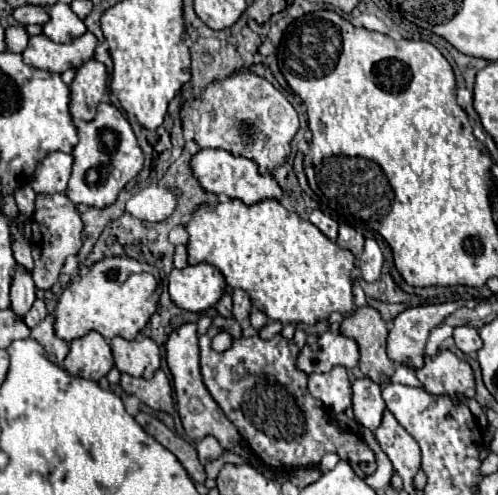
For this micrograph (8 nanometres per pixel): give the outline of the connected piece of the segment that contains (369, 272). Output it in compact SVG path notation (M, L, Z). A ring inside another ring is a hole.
M366 240L364 244L364 252L360 256L360 270L362 270L362 280L366 282L374 282L380 276L382 270L382 250L376 244L376 240Z

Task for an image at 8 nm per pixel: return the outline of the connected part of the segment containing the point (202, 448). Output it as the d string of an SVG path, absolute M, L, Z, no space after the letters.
M204 436L202 440L198 440L198 442L196 442L196 450L198 450L198 454L200 454L200 462L202 462L202 464L208 464L210 460L218 458L218 456L224 452L222 446L218 444L218 440L216 440L214 436Z

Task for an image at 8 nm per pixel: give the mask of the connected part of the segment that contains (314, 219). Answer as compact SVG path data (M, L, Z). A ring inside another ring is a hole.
M315 209L312 214L310 214L310 222L324 234L328 236L332 242L336 242L336 236L338 236L338 224L332 220L332 217L320 209Z

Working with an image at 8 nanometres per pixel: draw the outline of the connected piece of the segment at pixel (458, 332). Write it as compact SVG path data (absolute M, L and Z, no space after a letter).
M462 324L462 326L454 328L454 342L464 354L472 354L482 348L482 338L480 338L478 330L470 324Z

